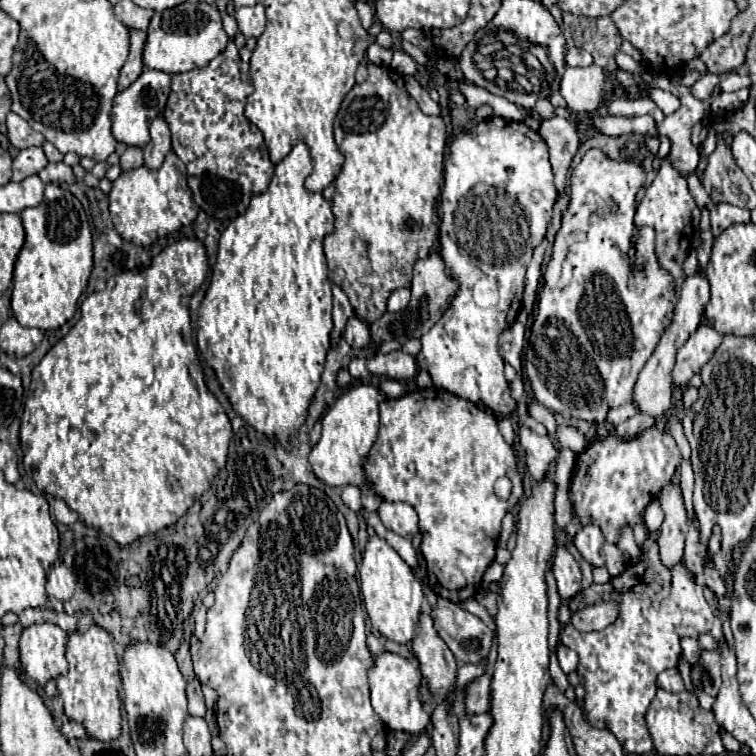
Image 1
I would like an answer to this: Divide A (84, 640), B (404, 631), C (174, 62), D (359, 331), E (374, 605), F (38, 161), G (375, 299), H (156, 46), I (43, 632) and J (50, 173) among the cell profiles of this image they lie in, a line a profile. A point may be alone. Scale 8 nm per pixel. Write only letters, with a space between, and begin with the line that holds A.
A
B E
C H
D
F
G
I
J

